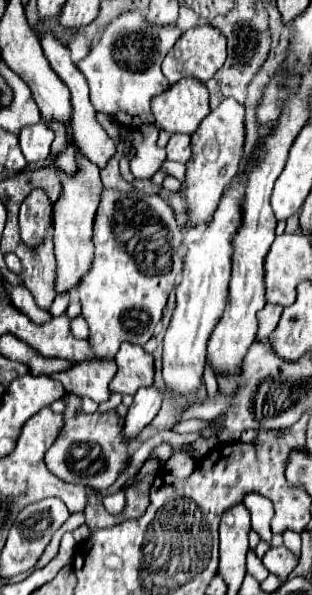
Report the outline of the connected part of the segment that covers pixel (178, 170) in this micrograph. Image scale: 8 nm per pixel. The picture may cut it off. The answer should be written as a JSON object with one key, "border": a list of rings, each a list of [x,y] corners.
{"border":[[[166,159],[163,162],[160,170],[166,171],[167,173],[173,175],[179,180],[180,183],[184,182],[184,176],[186,171],[184,164]]]}

